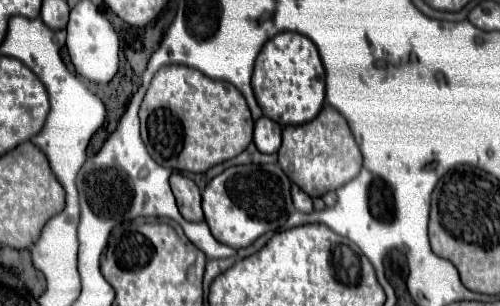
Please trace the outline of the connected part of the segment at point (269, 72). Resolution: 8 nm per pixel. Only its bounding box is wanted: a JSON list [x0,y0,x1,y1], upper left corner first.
[253,31,325,127]

